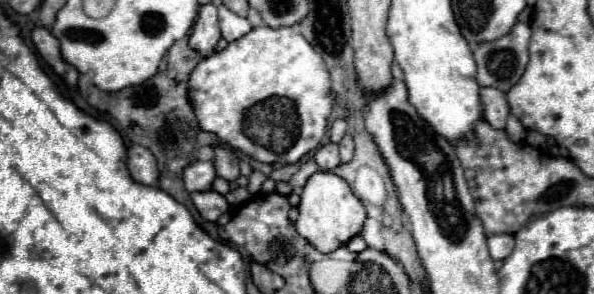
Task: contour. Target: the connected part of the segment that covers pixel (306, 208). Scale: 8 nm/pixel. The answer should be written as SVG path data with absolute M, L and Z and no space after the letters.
M322 170L314 172L304 184L298 212L300 214L296 220L296 232L322 254L330 254L342 244L346 244L352 236L356 236L362 230L362 224L366 220L366 210L350 190L348 182L336 176L334 172L322 172Z

